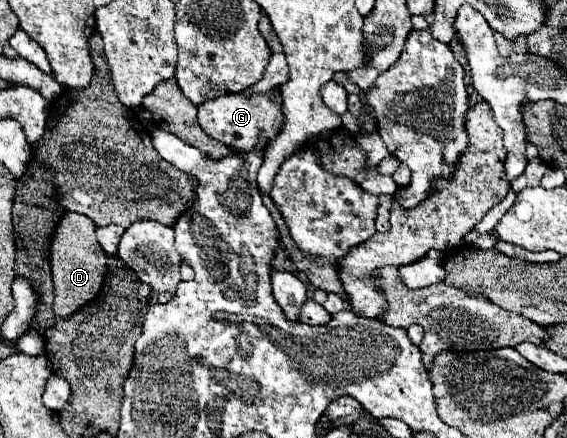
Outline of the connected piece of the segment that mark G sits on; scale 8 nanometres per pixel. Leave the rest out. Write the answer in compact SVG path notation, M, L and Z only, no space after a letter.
M259 92L253 96L245 94L225 94L215 100L203 102L199 106L199 124L207 136L213 140L223 142L225 146L239 150L239 152L251 152L255 146L259 146L259 138L265 136L265 146L279 134L283 128L283 98L281 94L271 92Z

